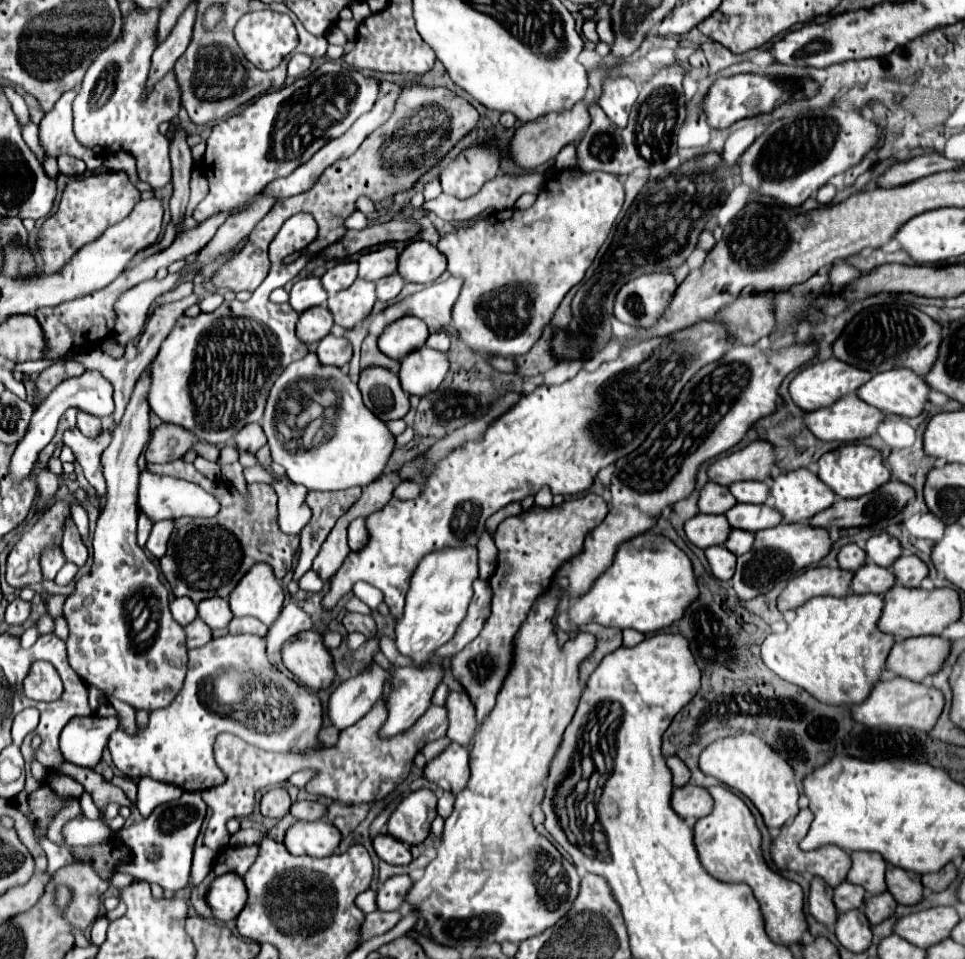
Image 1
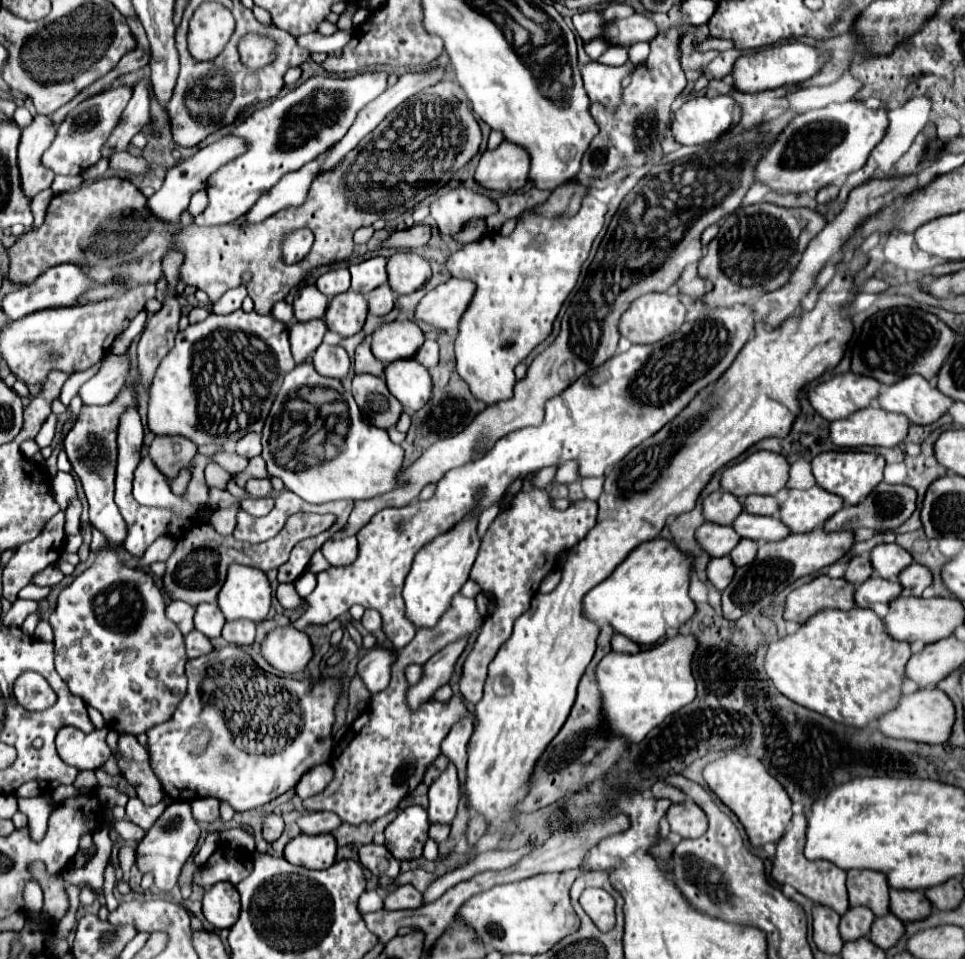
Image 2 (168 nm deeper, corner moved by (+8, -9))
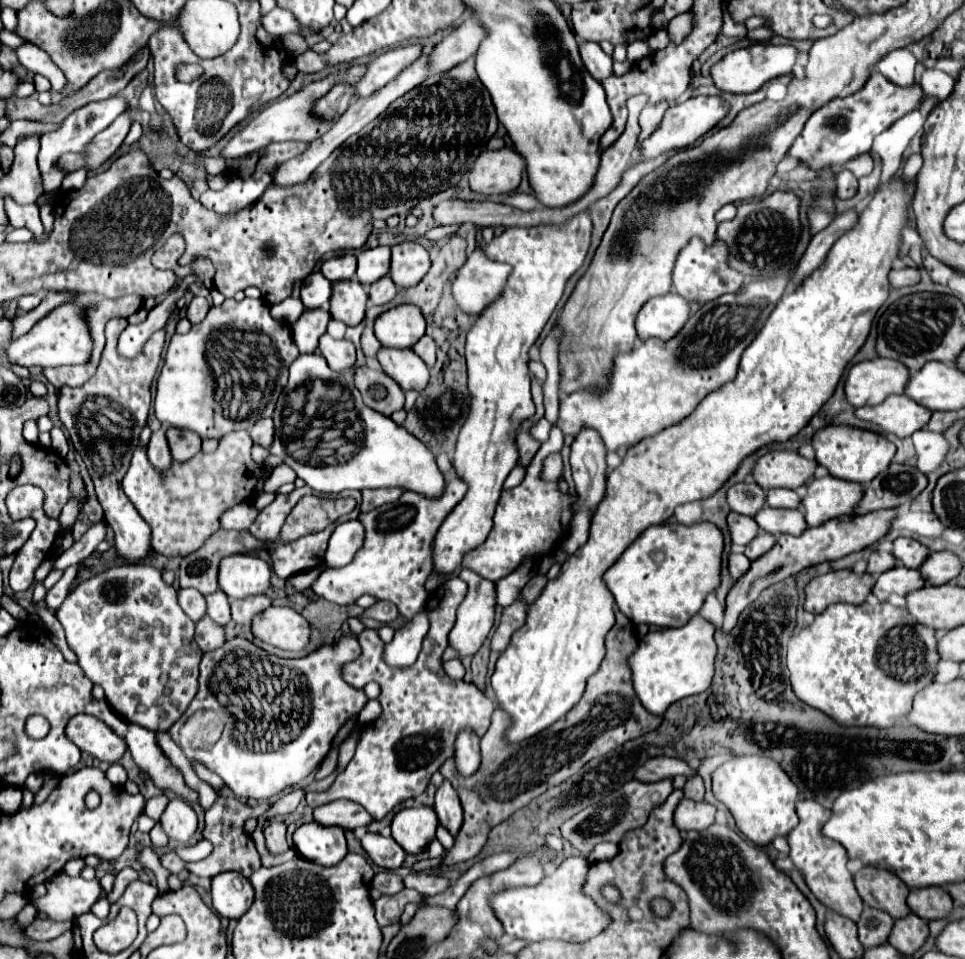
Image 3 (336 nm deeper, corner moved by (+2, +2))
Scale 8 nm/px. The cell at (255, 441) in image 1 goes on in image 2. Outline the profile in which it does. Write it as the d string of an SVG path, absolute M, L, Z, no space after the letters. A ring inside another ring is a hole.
M248 432L242 440L238 440L236 444L236 452L244 458L252 458L258 456L262 452L262 444L260 444L260 434L256 432Z

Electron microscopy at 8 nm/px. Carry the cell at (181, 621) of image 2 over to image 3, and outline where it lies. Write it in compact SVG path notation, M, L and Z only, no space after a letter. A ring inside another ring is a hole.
M180 589L178 591L178 603L182 607L182 611L192 619L192 621L200 621L206 615L206 601L204 595L196 589Z

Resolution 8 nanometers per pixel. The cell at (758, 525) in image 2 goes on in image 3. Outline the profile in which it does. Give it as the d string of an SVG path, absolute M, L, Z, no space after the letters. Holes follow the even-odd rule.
M762 507L754 521L762 531L768 531L772 535L776 533L802 533L806 529L804 513L800 509L774 509L774 507Z

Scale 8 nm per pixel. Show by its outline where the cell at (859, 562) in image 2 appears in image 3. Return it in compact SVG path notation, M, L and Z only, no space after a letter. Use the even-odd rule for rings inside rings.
M874 551L868 559L868 573L870 575L880 575L884 569L892 569L896 565L896 559L892 559L892 553L886 551Z

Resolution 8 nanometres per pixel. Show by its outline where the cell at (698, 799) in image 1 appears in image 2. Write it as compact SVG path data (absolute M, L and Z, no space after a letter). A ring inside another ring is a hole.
M690 798L682 804L672 804L666 812L670 830L680 834L682 838L698 838L708 828L708 818L700 806L696 806Z

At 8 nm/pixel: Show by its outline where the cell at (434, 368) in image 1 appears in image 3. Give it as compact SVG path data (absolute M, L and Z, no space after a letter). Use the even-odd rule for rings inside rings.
M380 349L376 357L384 369L404 391L424 391L430 379L428 365L412 349Z

